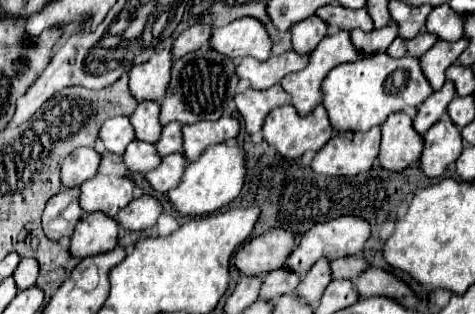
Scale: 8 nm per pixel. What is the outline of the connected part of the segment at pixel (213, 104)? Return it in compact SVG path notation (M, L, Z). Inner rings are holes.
M203 46L197 52L189 52L187 56L173 62L171 82L165 98L159 102L161 126L169 122L179 124L195 124L199 120L219 120L231 106L235 88L239 80L235 76L235 64L227 56Z

